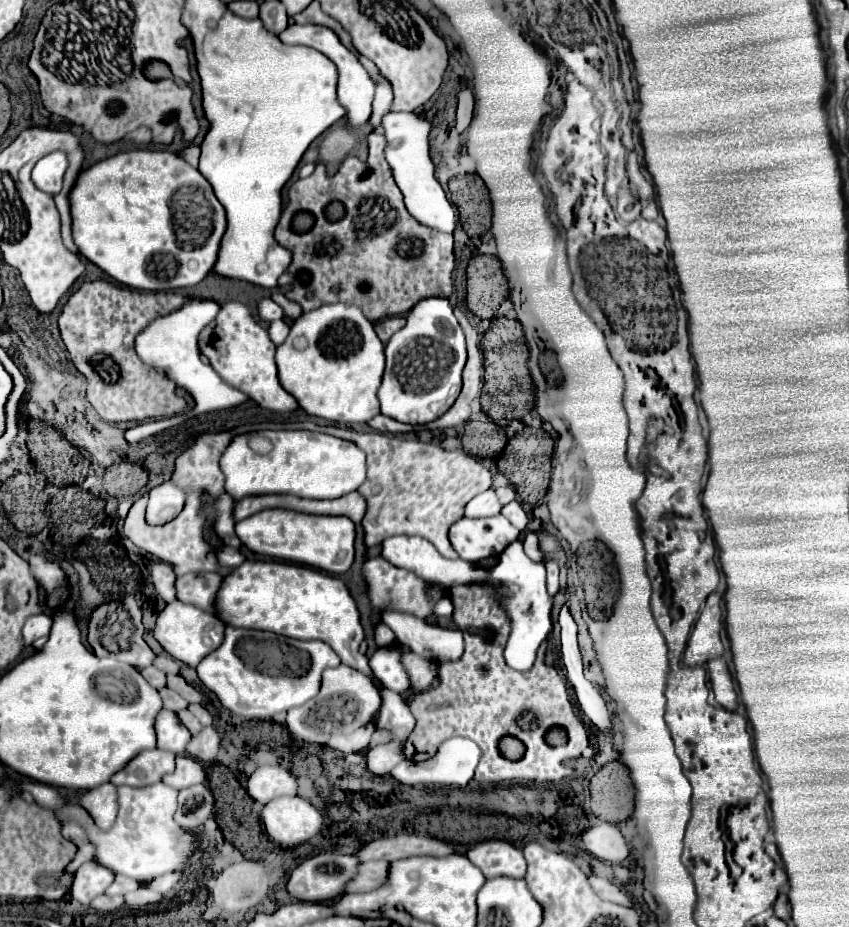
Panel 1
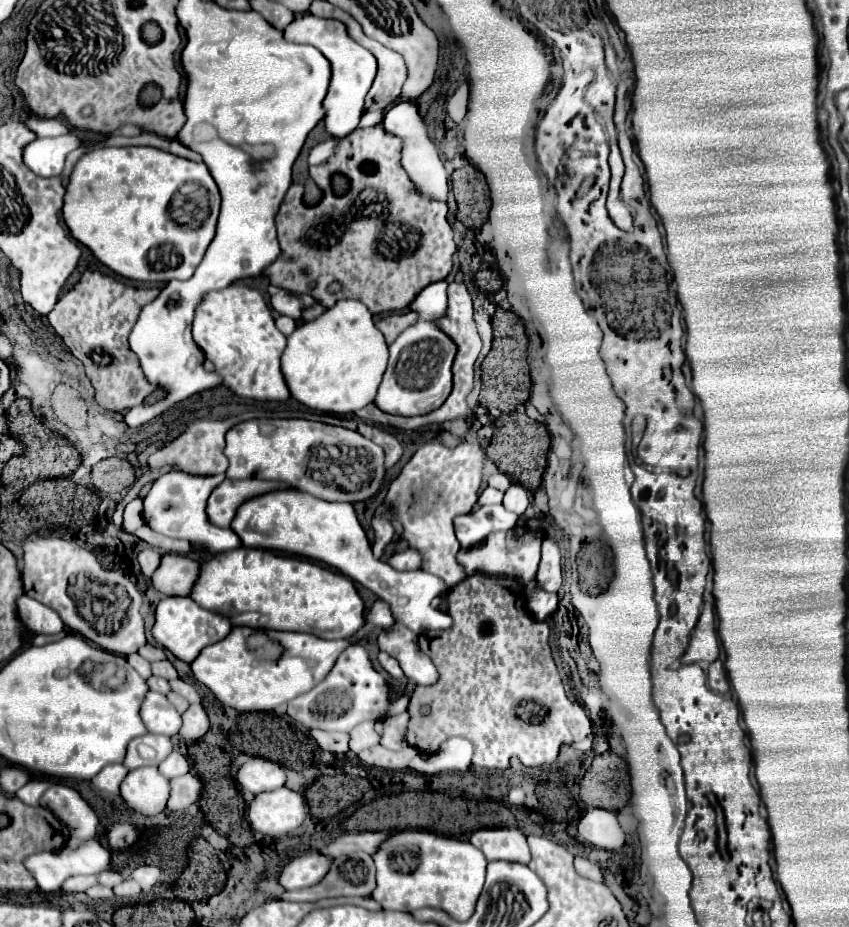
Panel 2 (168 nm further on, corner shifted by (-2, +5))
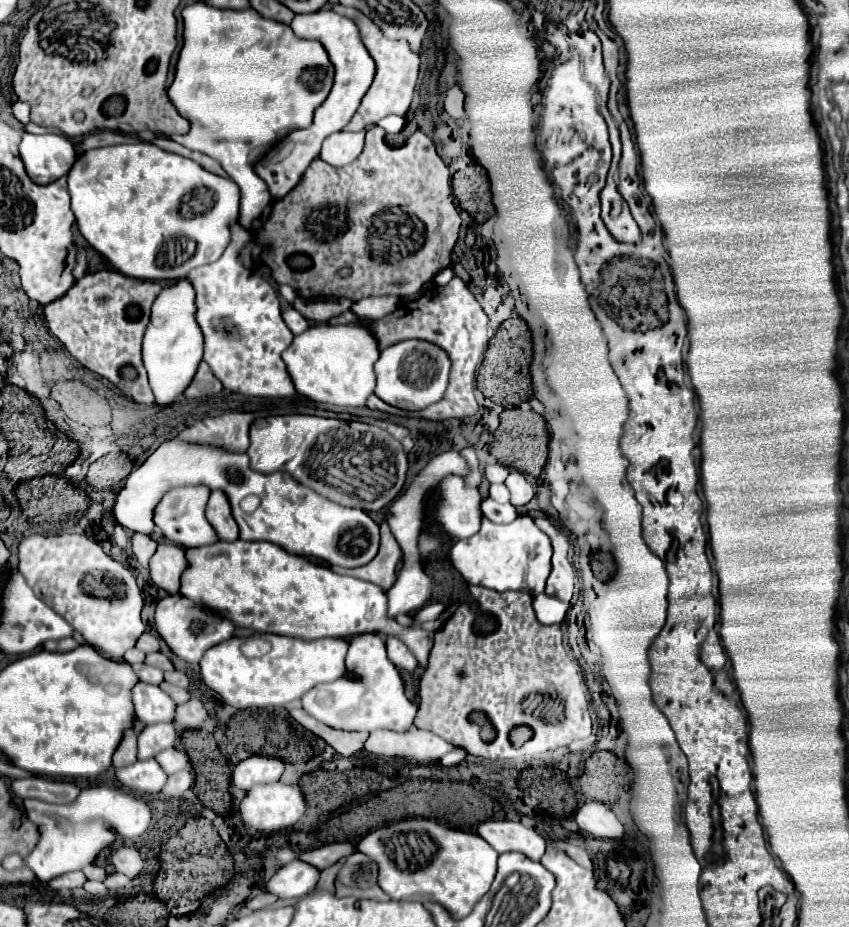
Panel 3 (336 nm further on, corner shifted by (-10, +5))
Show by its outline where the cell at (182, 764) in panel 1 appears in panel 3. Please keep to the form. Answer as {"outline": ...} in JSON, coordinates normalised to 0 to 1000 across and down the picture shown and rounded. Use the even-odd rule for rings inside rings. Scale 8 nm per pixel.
{"outline":[[[203,806],[203,808],[196,808],[196,810],[191,810],[191,812],[186,812],[186,814],[184,814],[184,821],[188,823],[188,827],[191,827],[198,836],[210,834],[210,832],[217,832],[217,830],[224,827],[221,814],[219,814],[217,810],[205,808],[205,806]]]}

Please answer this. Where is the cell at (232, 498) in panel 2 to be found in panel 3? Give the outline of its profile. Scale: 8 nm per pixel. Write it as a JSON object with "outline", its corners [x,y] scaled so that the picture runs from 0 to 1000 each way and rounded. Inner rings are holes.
{"outline":[[[250,530],[245,547],[243,547],[243,560],[254,571],[257,579],[261,584],[278,584],[280,581],[280,566],[273,558],[269,534],[264,534],[264,530]]]}

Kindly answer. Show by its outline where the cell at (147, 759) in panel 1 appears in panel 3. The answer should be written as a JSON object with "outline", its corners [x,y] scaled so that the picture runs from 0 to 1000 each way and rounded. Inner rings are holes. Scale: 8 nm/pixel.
{"outline":[[[203,780],[172,782],[163,793],[163,819],[181,819],[188,810],[205,806],[207,789]]]}

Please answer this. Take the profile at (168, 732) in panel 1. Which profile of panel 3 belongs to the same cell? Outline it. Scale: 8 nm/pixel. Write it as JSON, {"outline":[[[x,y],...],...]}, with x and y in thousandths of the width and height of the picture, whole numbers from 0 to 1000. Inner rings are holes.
{"outline":[[[163,737],[155,743],[155,756],[163,778],[170,782],[181,780],[203,780],[207,771],[207,758],[188,741],[177,737]]]}

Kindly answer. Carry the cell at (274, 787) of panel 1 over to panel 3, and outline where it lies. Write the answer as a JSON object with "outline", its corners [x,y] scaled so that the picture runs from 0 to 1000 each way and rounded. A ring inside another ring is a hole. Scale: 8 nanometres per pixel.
{"outline":[[[297,814],[276,827],[273,845],[287,853],[294,853],[299,847],[330,843],[332,834],[335,834],[335,823],[330,819]]]}

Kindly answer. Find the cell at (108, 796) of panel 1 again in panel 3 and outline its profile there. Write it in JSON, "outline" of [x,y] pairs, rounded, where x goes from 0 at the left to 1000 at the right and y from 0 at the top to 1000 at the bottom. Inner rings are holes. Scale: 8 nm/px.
{"outline":[[[163,784],[160,786],[153,786],[146,793],[141,806],[134,812],[134,823],[132,823],[134,830],[141,830],[141,827],[148,827],[148,825],[160,823],[160,795],[163,795]]]}

